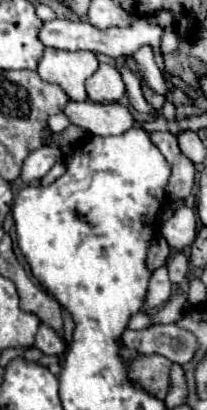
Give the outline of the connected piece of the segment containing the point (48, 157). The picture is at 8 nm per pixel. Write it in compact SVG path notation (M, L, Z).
M41 146L41 148L33 150L33 152L25 158L25 162L23 162L21 180L29 184L29 182L33 182L33 180L43 178L57 160L63 160L63 154L61 154L59 148Z

